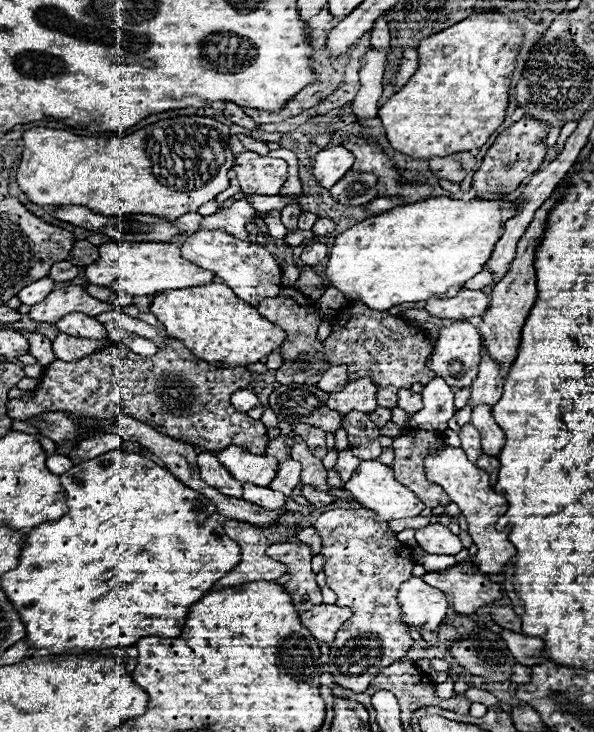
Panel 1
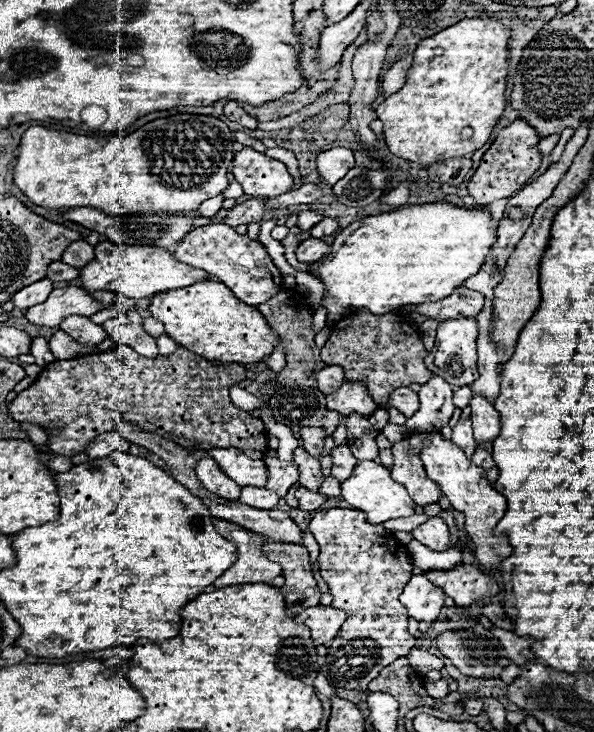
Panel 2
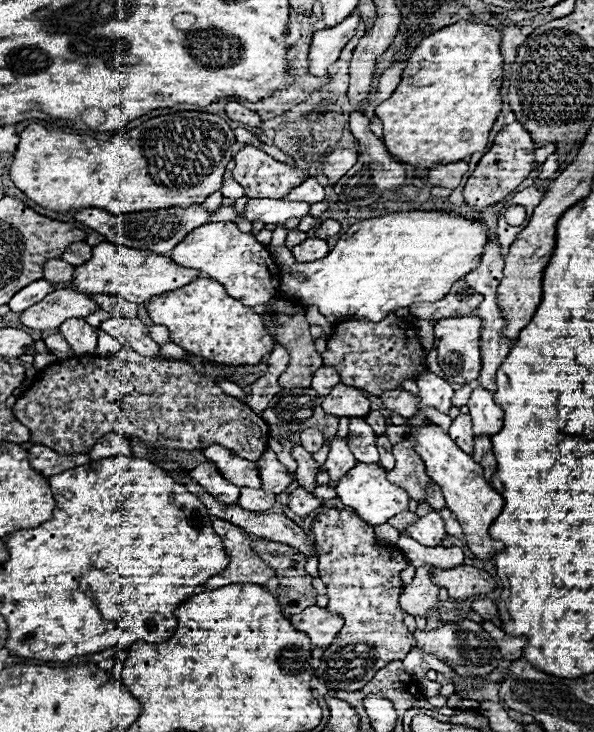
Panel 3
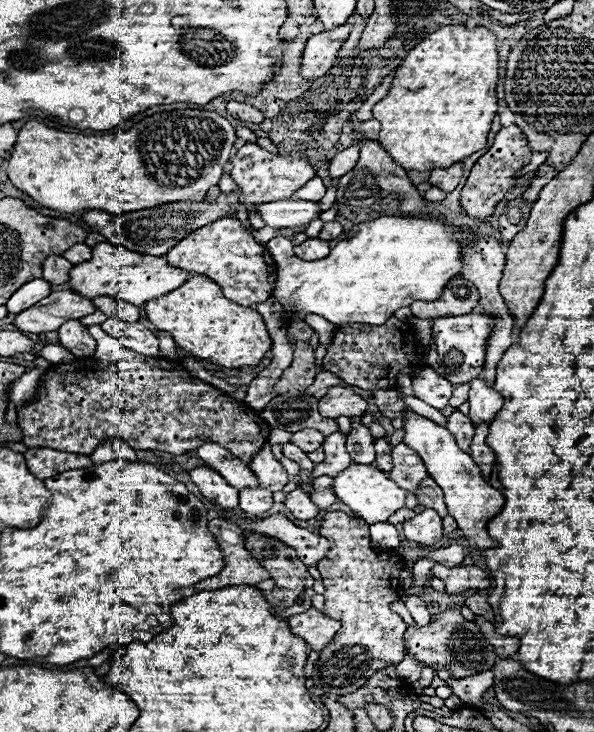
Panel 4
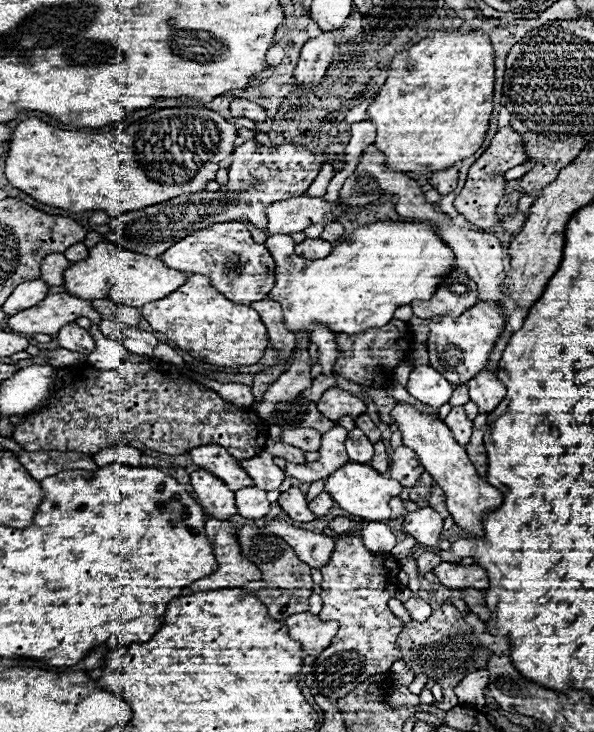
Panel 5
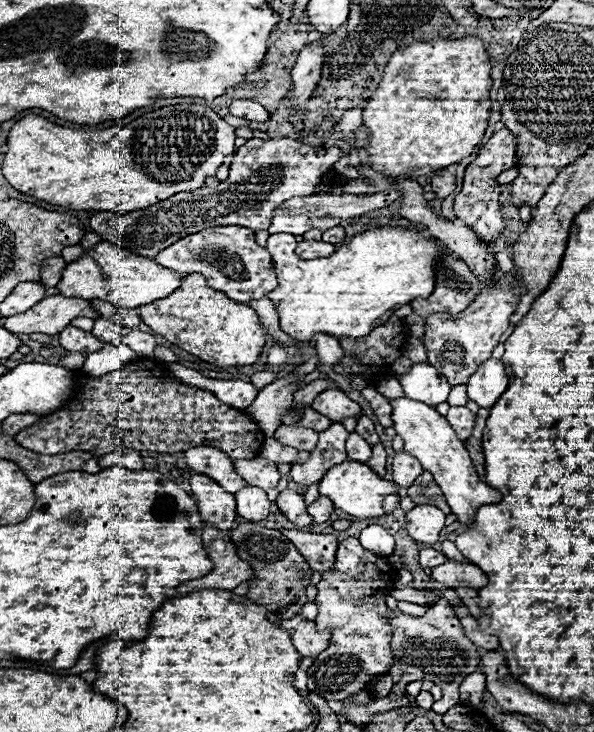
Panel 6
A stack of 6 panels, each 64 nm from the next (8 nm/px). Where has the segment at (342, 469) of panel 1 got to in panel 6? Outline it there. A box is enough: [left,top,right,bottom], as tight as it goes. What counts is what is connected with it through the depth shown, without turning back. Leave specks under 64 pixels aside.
[290,422,348,486]

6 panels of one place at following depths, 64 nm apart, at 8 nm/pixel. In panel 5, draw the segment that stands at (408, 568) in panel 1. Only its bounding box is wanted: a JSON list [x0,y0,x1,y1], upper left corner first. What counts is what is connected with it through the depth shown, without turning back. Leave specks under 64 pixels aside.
[306,516,404,700]

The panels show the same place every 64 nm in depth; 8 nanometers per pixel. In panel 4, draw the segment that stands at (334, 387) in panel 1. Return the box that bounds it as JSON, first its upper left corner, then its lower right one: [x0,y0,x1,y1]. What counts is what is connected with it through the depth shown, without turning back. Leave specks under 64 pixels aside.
[308,368,342,398]

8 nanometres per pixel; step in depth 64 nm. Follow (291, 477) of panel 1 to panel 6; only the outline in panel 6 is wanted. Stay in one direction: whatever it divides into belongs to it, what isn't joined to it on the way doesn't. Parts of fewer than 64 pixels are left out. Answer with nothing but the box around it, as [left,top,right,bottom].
[234,456,280,490]

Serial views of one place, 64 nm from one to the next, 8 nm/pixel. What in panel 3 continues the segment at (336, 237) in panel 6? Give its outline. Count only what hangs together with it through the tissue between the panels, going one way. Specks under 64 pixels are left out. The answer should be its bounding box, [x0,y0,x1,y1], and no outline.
[314,220,340,240]

